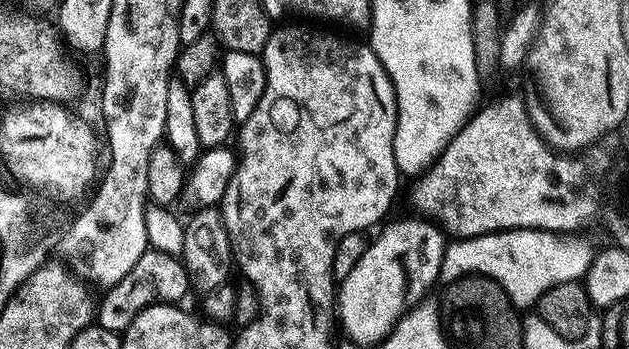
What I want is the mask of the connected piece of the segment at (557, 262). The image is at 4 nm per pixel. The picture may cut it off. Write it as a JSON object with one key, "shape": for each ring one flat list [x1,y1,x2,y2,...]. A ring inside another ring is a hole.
{"shape":[[506,229,504,233,453,239,445,246,440,280,448,283,470,275,489,277,498,281,514,305,533,307,543,291,559,283,581,281,591,267,595,245,577,236,581,235,553,233,549,229]]}

